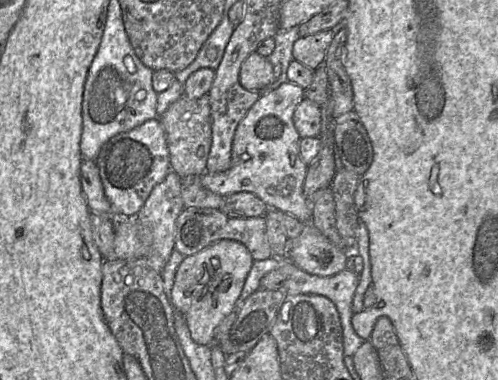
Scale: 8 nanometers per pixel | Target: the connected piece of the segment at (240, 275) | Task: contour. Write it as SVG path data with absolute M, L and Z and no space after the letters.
M229 239L217 241L184 258L176 271L170 302L176 313L184 316L194 342L210 347L218 344L214 343L214 331L233 311L253 262L245 245Z

